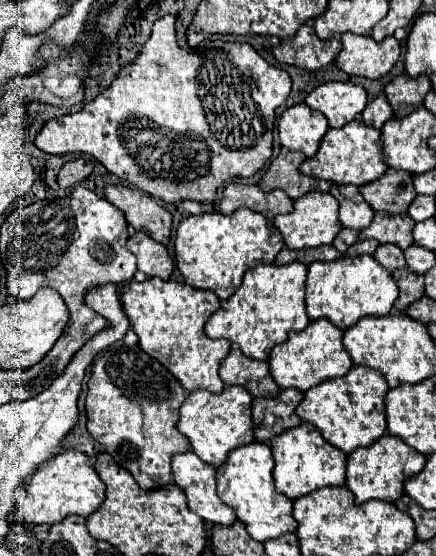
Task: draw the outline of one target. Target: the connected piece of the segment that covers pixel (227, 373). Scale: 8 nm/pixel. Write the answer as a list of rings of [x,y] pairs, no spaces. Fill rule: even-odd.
[[[234,347],[220,365],[220,379],[226,385],[242,385],[254,397],[276,397],[280,387],[268,373],[266,361],[248,359],[238,347]]]

